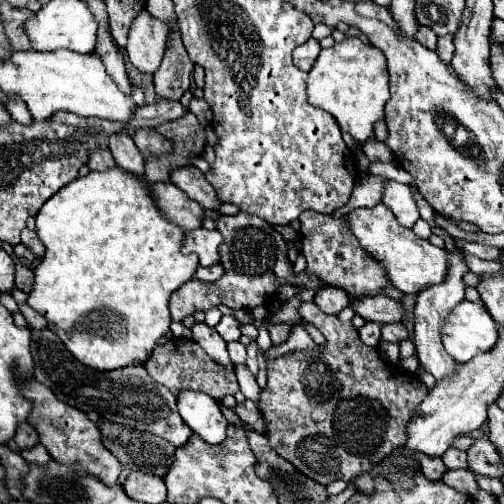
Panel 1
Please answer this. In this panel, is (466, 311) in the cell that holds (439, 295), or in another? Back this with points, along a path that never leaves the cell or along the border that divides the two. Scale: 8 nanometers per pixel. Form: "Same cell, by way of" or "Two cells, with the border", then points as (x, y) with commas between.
Two cells, with the border (458, 363), (445, 350), (442, 341), (442, 327), (446, 319), (452, 314), (453, 308), (456, 308), (466, 299)

